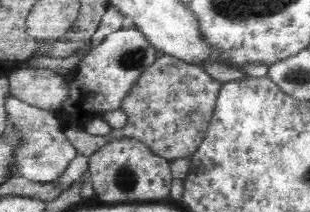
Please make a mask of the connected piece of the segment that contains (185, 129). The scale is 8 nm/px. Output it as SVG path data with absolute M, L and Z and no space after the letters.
M164 55L138 77L136 84L132 85L125 96L120 109L126 113L127 119L119 135L143 142L154 154L169 161L191 157L206 137L220 88L222 83L206 73L201 66L187 64L177 57Z

